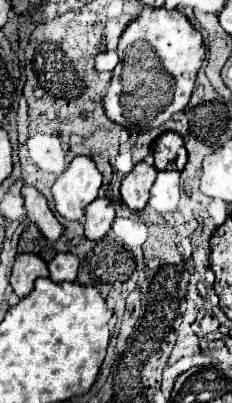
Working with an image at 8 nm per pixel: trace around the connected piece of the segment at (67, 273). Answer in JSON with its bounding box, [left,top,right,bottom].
[48,252,80,282]

